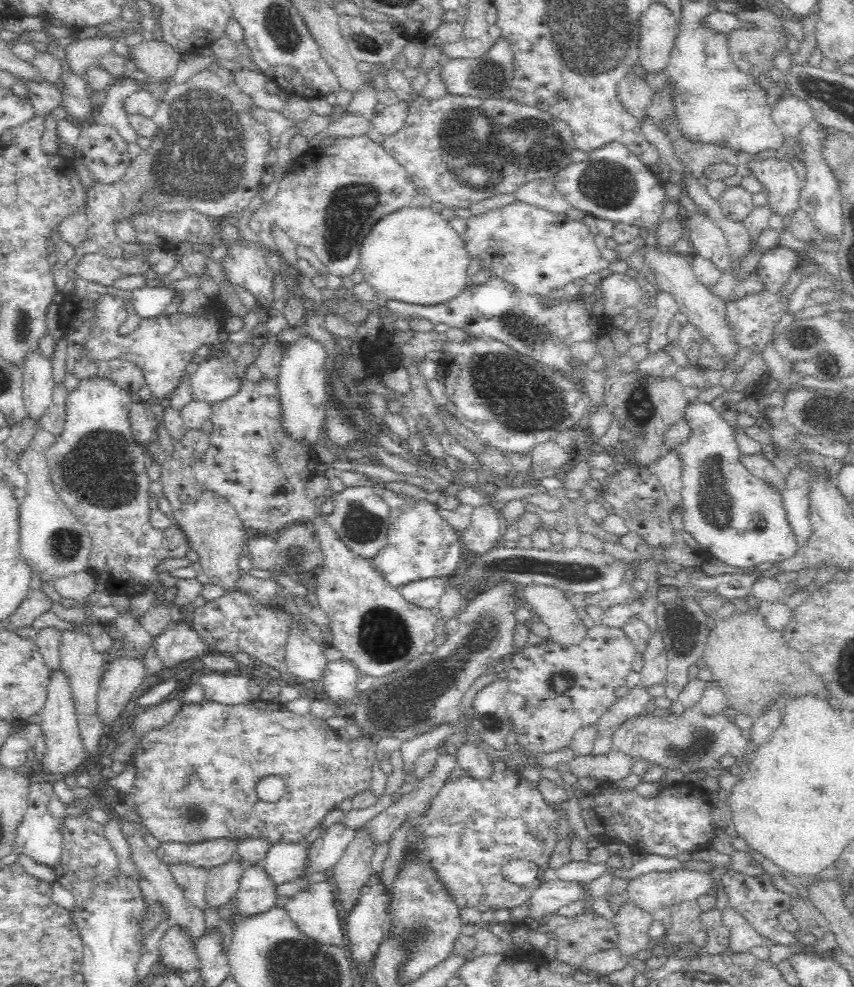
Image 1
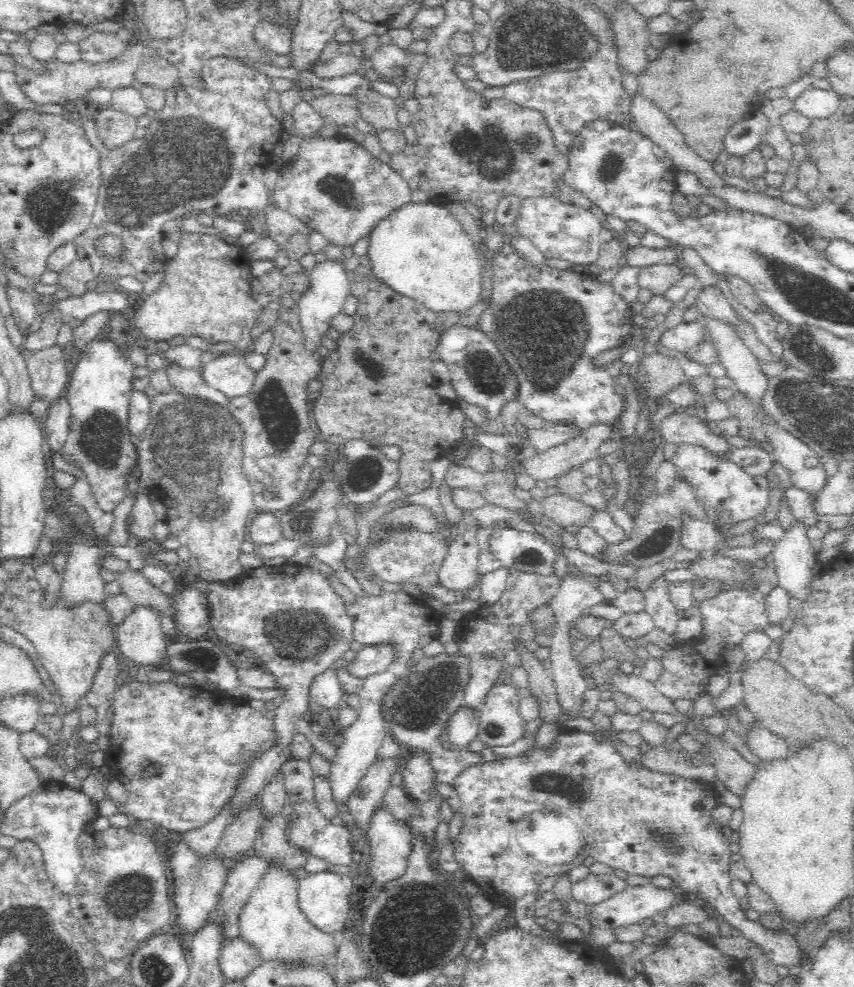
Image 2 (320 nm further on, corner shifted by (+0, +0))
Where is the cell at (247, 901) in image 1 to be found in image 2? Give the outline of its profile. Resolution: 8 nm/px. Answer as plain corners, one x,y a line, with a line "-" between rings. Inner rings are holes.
284,814
263,824
254,842
252,855
267,862
269,869
282,870
294,876
294,871
306,865
308,856
286,843
286,828
287,818

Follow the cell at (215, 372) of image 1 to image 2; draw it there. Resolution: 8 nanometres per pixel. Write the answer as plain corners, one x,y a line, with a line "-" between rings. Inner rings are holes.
230,353
216,355
203,366
201,375
208,386
230,400
250,392
255,372
247,366
242,353

